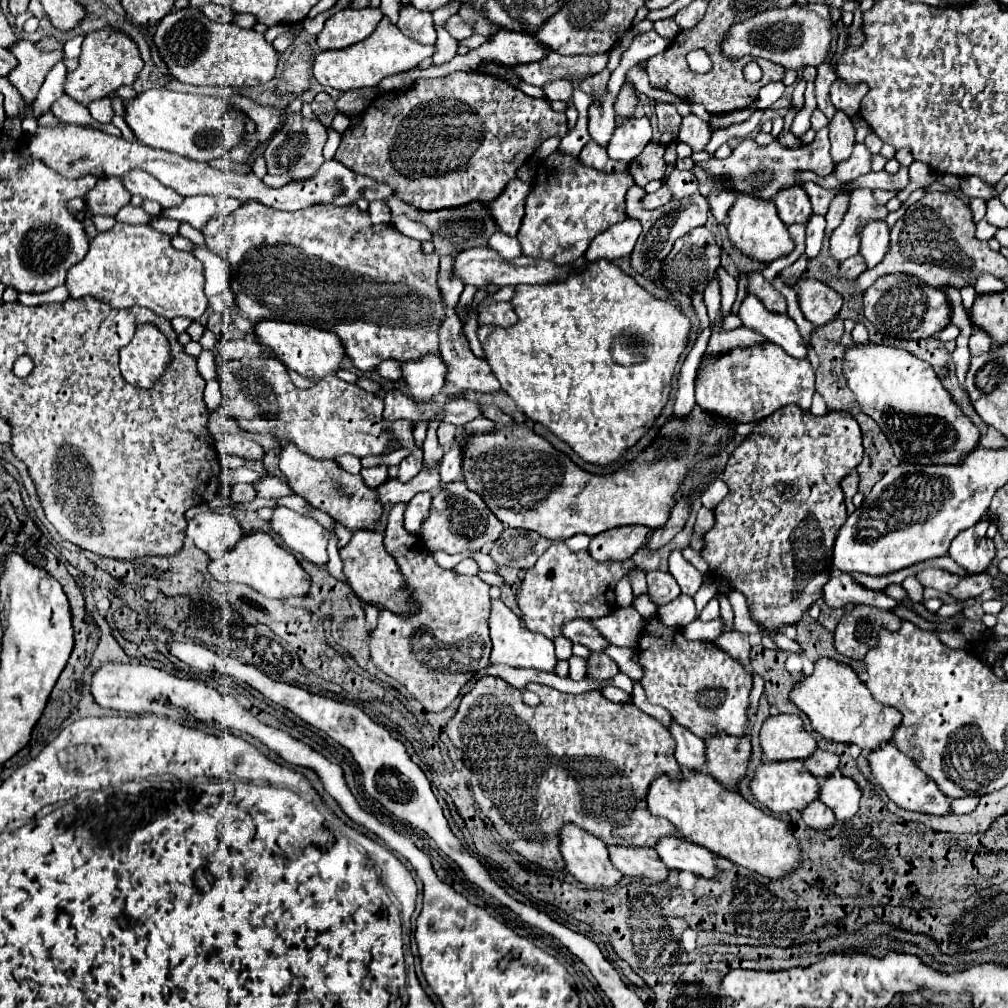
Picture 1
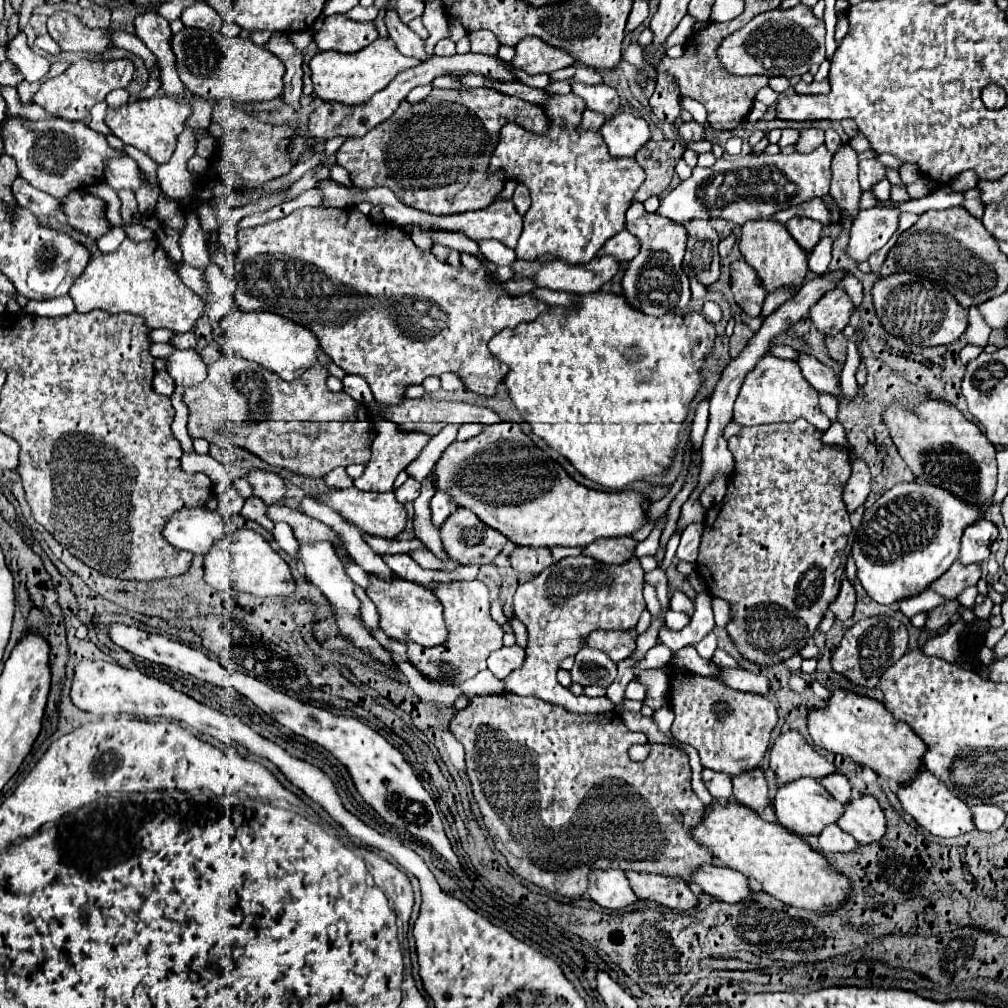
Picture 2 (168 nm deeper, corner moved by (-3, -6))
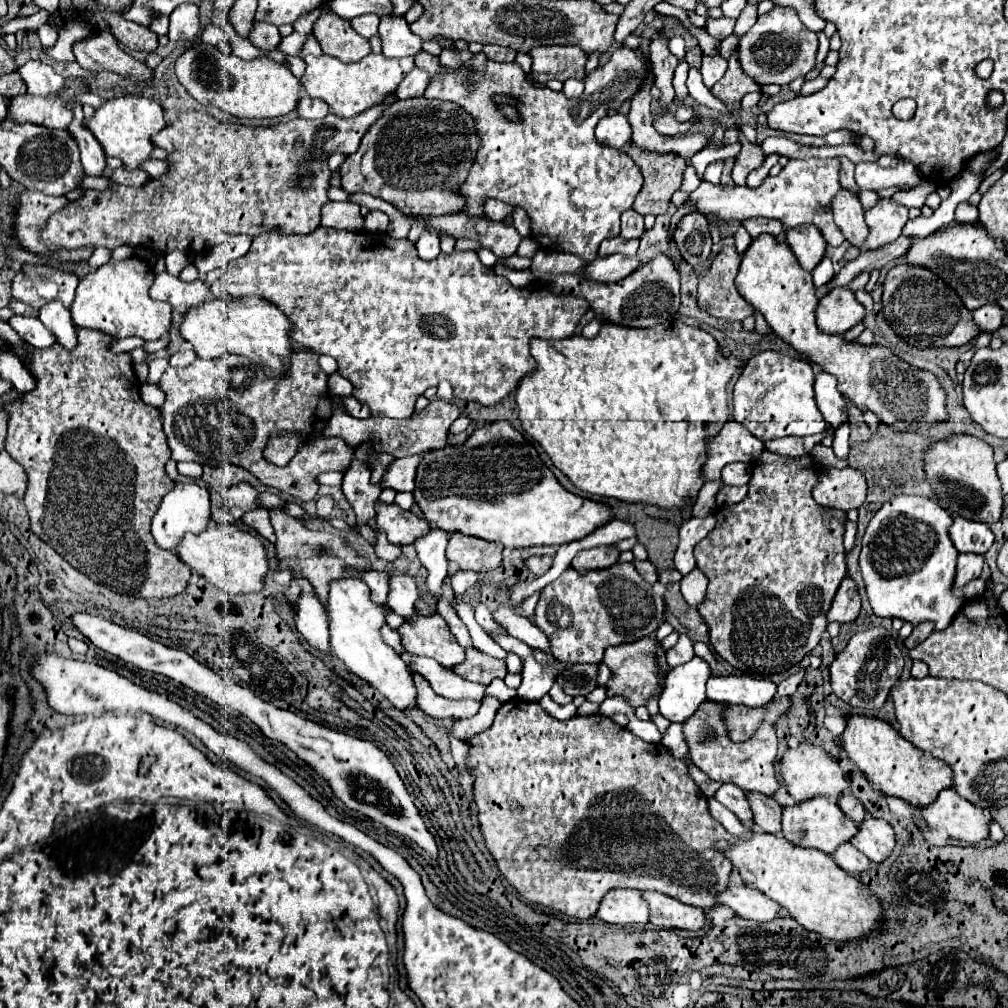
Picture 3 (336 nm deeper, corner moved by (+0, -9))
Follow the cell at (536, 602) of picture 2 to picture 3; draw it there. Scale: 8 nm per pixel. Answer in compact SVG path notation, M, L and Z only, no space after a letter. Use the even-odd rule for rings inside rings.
M617 562L603 570L577 572L567 568L555 582L541 590L535 624L545 632L551 654L563 662L601 662L607 646L653 636L663 622L665 602L651 590L633 562Z

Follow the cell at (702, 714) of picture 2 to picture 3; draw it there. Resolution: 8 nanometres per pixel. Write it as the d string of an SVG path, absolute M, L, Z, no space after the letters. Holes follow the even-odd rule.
M705 700L693 716L683 722L683 736L689 746L689 754L695 766L699 766L711 780L733 782L745 792L761 792L773 796L779 788L775 778L775 756L777 756L777 734L771 722L761 722L755 734L745 742L733 742L725 724L725 710L729 704Z

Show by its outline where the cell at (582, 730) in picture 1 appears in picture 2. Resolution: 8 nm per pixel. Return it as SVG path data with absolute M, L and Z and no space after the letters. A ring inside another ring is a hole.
M502 693L502 695L476 695L470 699L468 707L460 711L452 723L450 731L454 737L464 745L466 751L466 773L472 783L474 799L480 807L484 825L488 829L488 835L494 839L496 849L506 857L508 867L526 879L528 883L534 883L550 893L558 893L568 899L582 899L586 895L586 885L588 885L588 873L594 869L622 869L622 871L638 871L638 873L658 873L664 877L678 877L686 885L690 885L690 877L696 869L700 869L706 863L712 863L712 855L708 847L702 847L698 841L692 839L692 829L702 823L706 805L696 797L696 793L690 787L690 765L688 765L688 755L682 749L670 747L670 745L650 745L650 753L644 761L632 761L628 755L628 749L636 743L644 745L648 743L644 733L632 733L620 715L616 711L608 713L590 713L590 715L580 715L566 711L564 707L546 703L538 697L520 697L514 693ZM586 797L586 811L578 811Z

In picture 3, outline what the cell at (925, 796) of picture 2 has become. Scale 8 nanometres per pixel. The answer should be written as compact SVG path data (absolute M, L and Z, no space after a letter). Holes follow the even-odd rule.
M945 788L939 792L937 800L919 808L925 824L935 830L945 830L951 840L975 844L989 834L989 818L975 804L969 804Z

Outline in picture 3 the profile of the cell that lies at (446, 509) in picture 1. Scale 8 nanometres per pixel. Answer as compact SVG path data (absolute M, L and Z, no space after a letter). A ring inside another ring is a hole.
M453 532L445 554L447 554L447 560L459 570L489 572L501 564L501 550L503 550L503 544Z

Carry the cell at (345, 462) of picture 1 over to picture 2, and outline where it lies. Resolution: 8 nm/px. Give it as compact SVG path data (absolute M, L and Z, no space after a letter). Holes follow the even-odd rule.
M336 467L334 471L330 471L324 481L330 481L330 489L348 489L352 485L352 479L348 477L344 467Z

